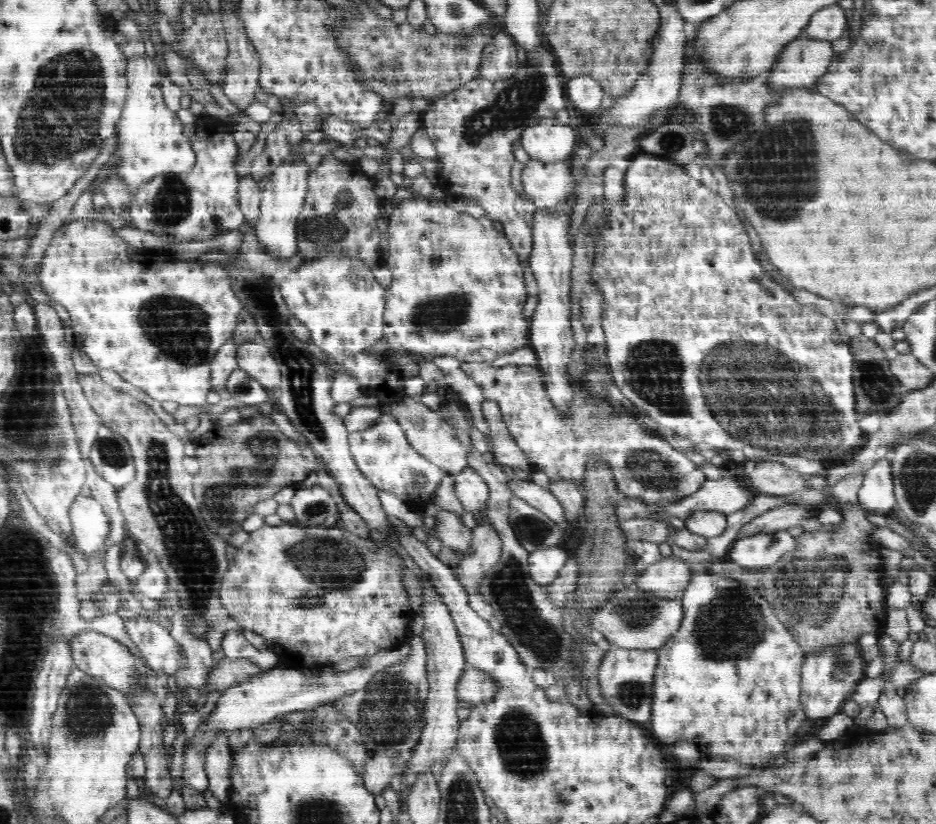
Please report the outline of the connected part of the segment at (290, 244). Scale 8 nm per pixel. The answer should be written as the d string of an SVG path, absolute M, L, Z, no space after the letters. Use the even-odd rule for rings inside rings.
M292 155L282 161L271 173L270 183L266 184L261 196L259 216L254 233L264 249L278 259L292 258L299 254L297 249L297 220L306 202L307 176L312 171L302 156Z

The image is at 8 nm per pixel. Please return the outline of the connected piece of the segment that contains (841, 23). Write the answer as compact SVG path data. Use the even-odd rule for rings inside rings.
M836 4L824 6L810 17L806 24L806 36L809 40L822 40L834 42L839 40L847 30L846 15L844 9Z

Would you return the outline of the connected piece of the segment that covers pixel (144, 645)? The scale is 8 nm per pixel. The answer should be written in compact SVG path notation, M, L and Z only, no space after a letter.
M127 613L124 626L132 644L140 650L152 671L172 676L186 667L185 651L180 652L180 645L157 622Z

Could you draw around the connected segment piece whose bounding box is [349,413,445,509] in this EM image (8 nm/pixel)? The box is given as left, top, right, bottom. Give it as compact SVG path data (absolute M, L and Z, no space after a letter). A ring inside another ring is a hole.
M389 413L380 415L370 427L350 433L349 445L357 467L377 489L391 492L403 501L416 506L415 509L431 502L434 492L442 482L444 470L418 454L417 449L409 443L399 421ZM416 474L426 477L424 488L416 488L414 484Z

